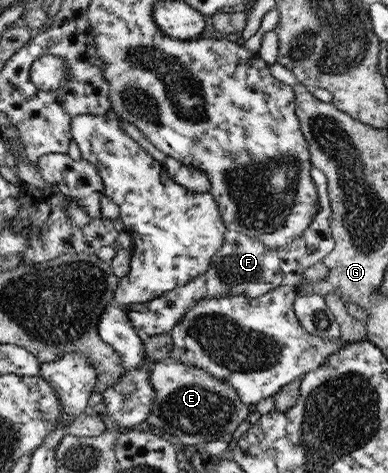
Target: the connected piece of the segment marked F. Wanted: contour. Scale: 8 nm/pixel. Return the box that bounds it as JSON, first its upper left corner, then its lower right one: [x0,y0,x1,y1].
[125,166,335,337]

